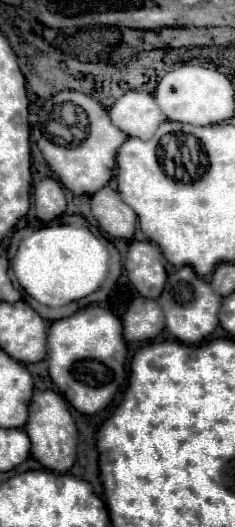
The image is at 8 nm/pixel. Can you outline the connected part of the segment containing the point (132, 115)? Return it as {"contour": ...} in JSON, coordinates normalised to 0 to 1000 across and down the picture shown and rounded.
{"contour":[[[579,171],[502,186],[460,216],[477,235],[502,239],[536,258],[579,258],[604,266],[647,262],[664,243],[706,228],[655,182]]]}

